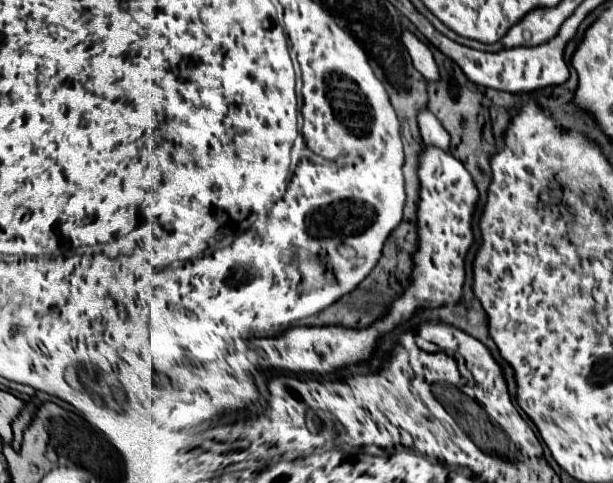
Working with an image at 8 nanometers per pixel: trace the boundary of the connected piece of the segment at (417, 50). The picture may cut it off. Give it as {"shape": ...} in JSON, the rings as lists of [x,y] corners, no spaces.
{"shape":[[[404,29],[402,43],[404,43],[404,47],[408,49],[408,53],[410,53],[410,57],[412,57],[414,67],[416,67],[428,81],[438,83],[438,81],[440,81],[440,73],[438,73],[438,65],[436,65],[436,61],[434,61],[434,57],[432,57],[432,51],[430,51],[416,35],[412,35],[412,33],[406,31],[406,29]]]}

